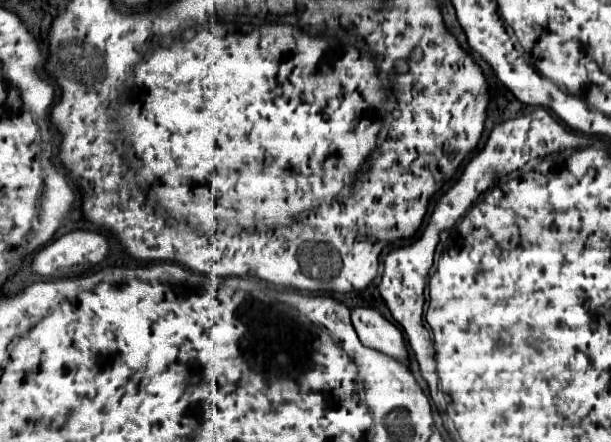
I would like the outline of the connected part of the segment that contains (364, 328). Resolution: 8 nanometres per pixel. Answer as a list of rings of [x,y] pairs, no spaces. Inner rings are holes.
[[[368,307],[354,309],[352,325],[354,325],[362,345],[376,349],[376,351],[404,363],[406,367],[410,367],[402,331],[396,325],[392,325],[388,319],[384,319],[378,311],[368,309]]]

